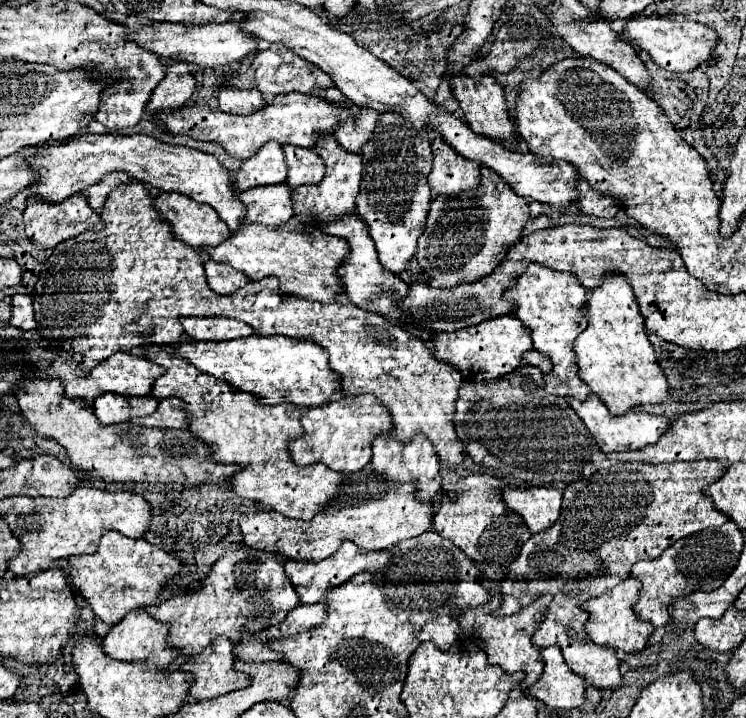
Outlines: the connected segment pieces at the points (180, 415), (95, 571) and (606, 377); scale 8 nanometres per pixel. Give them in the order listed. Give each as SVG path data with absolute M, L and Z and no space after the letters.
M166 398L158 404L154 414L138 418L138 424L148 428L188 428L190 420L180 398Z
M106 530L102 534L96 554L72 556L68 562L72 568L72 584L92 606L94 614L108 624L118 624L128 612L154 604L156 596L162 590L162 584L180 572L180 562L156 544L150 544L144 538L128 538L112 530Z
M616 272L606 274L602 284L588 292L588 302L582 308L582 314L588 318L588 326L574 344L580 380L600 396L612 414L624 414L638 404L664 402L668 396L668 382L656 362L654 348L644 328L644 318L638 312L638 304L624 276Z

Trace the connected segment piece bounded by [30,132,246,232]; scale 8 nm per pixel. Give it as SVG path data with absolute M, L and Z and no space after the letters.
M82 134L54 144L52 148L32 156L30 166L40 174L40 178L30 186L32 194L48 200L62 202L64 198L84 192L88 186L100 182L110 172L126 172L132 178L148 182L152 188L164 192L178 192L196 202L210 204L218 216L228 224L230 232L244 226L246 206L240 204L238 192L232 188L230 172L212 156L194 148L174 146L160 142L146 134L134 136L112 136L112 134Z

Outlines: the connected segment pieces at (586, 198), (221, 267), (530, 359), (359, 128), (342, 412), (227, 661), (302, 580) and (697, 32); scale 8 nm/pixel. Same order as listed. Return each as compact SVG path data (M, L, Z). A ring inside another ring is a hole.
M586 180L578 184L578 206L580 212L598 218L612 218L620 210L620 206L608 194L596 192Z
M212 258L204 262L204 268L208 284L216 294L232 294L250 282L244 272L238 272L228 264L214 262Z
M528 350L528 352L524 354L524 360L526 360L526 364L532 364L532 366L540 368L544 374L548 374L548 372L552 370L550 358L544 356L544 354L540 354L540 352L536 352L536 350Z
M360 108L360 116L354 122L342 122L336 128L334 138L344 150L358 154L362 150L362 146L370 140L372 132L376 128L376 122L378 122L378 114L374 110Z
M371 394L344 396L330 402L328 406L308 408L302 414L302 426L304 434L288 444L290 458L300 466L322 462L340 474L362 470L370 462L370 446L374 442L374 436L380 432L390 432L394 428L388 410L384 410L384 406L380 406Z
M224 636L216 638L200 654L190 656L190 662L194 666L194 682L190 686L190 696L194 700L210 700L250 684L248 674L234 670L232 642Z
M344 540L342 546L330 556L330 558L324 558L320 562L308 562L308 560L286 560L286 574L294 586L294 590L298 592L300 596L300 602L302 604L316 604L322 600L322 596L334 588L334 586L340 586L344 582L348 582L352 576L360 574L360 572L370 572L370 574L378 574L380 570L384 570L384 566L390 562L390 556L392 552L366 552L366 550L360 550L354 542L348 542Z
M632 16L628 18L626 28L618 34L620 40L632 40L642 52L646 52L660 68L672 72L688 72L698 68L702 62L714 58L714 46L718 42L716 32L706 24L692 22L692 20L668 20L660 16Z

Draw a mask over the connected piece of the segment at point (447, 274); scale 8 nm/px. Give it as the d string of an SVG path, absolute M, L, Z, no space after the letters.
M482 168L480 186L472 194L456 198L432 198L426 230L418 238L416 260L420 272L428 274L428 286L454 288L492 274L506 258L506 250L522 236L530 216L528 202L490 168Z

